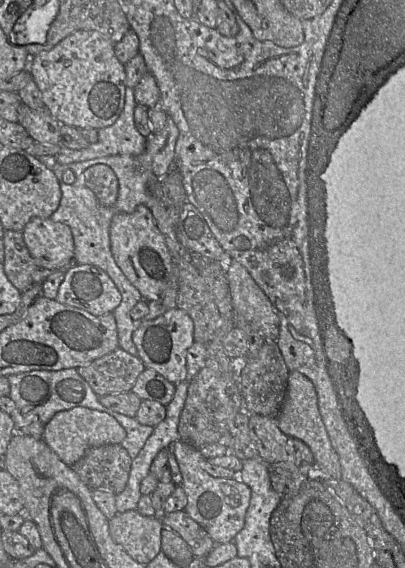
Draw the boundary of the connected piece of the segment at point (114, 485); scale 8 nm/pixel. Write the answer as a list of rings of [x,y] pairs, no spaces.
[[[108,444],[89,449],[71,467],[92,490],[121,493],[128,482],[132,459],[121,444]]]

